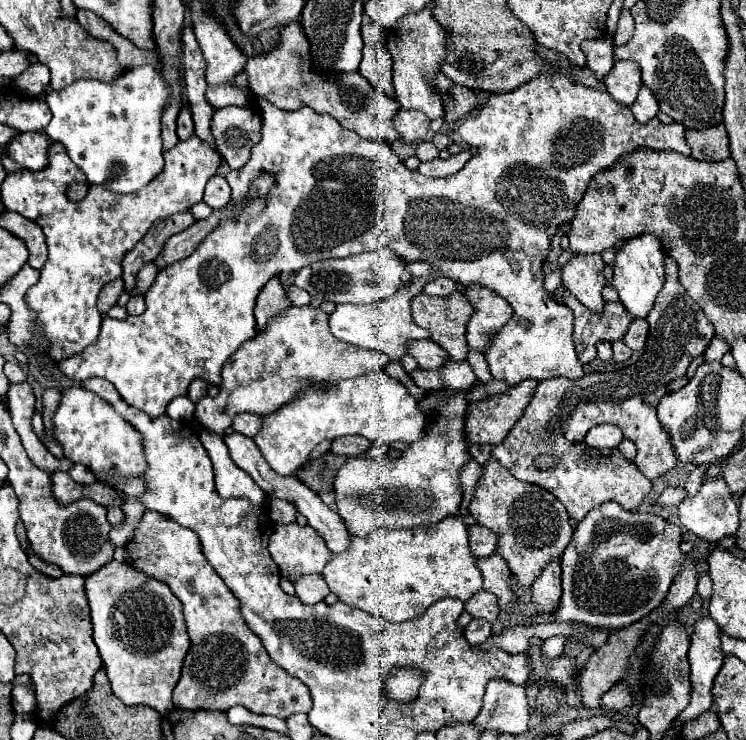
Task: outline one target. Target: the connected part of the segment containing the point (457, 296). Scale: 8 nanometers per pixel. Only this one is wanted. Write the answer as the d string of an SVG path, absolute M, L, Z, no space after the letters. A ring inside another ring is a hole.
M460 291L452 293L452 297L430 297L426 293L420 293L412 299L412 313L414 313L414 321L430 331L430 339L434 343L438 343L442 349L448 351L448 355L452 355L454 359L466 359L468 355L468 345L466 345L466 323L470 321L472 315L472 305L468 303L466 295L462 295Z

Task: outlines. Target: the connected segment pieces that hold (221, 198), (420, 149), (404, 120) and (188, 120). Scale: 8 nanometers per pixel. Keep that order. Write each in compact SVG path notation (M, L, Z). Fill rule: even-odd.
M214 175L204 191L204 203L210 205L212 209L224 207L230 201L230 185L224 179L224 175Z
M424 141L424 143L418 143L416 145L416 157L420 161L432 161L440 155L440 151L436 149L436 145L432 141Z
M398 109L398 113L392 117L392 125L404 143L418 143L430 133L430 121L420 111Z
M182 107L180 109L180 115L178 115L178 137L180 141L186 141L194 135L194 121L192 121L192 113L188 107Z

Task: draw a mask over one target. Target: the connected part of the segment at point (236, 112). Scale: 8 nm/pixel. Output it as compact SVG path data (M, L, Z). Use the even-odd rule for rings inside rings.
M222 107L212 117L216 149L230 169L240 169L250 159L252 147L262 139L260 113L252 107Z

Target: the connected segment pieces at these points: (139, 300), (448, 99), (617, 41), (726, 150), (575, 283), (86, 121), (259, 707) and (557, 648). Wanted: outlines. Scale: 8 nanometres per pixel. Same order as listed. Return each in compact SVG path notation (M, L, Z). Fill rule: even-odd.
M132 295L130 301L126 303L126 309L128 309L128 315L142 315L146 305L144 305L144 297L142 295Z
M442 73L436 75L436 87L438 87L440 97L444 101L444 111L446 111L444 119L446 119L446 123L454 123L458 119L464 119L480 107L478 97L472 89L456 85L452 79L448 79Z
M622 11L620 15L620 21L618 21L618 29L616 29L616 35L614 35L614 45L624 45L634 33L634 21L632 21L632 15L630 11Z
M724 125L704 131L688 131L688 145L692 157L698 161L724 161L730 157L730 141Z
M578 253L568 263L562 265L562 285L574 293L576 299L582 301L592 311L602 311L604 299L600 295L606 285L604 279L604 261L600 255Z
M152 65L128 69L116 81L80 79L66 89L48 93L52 121L46 135L66 147L88 183L102 185L112 193L136 193L164 169L160 121L170 97L170 85Z
M148 509L140 517L124 551L126 563L132 569L166 583L184 607L192 647L186 653L182 677L174 689L174 707L226 711L232 705L244 705L254 713L280 719L292 713L310 713L312 697L308 687L300 679L284 673L284 669L268 657L262 641L248 629L240 615L238 599L206 561L194 531Z
M554 635L554 637L548 637L542 643L542 653L544 653L546 659L554 659L554 657L558 657L558 655L564 653L564 647L566 647L566 637Z

